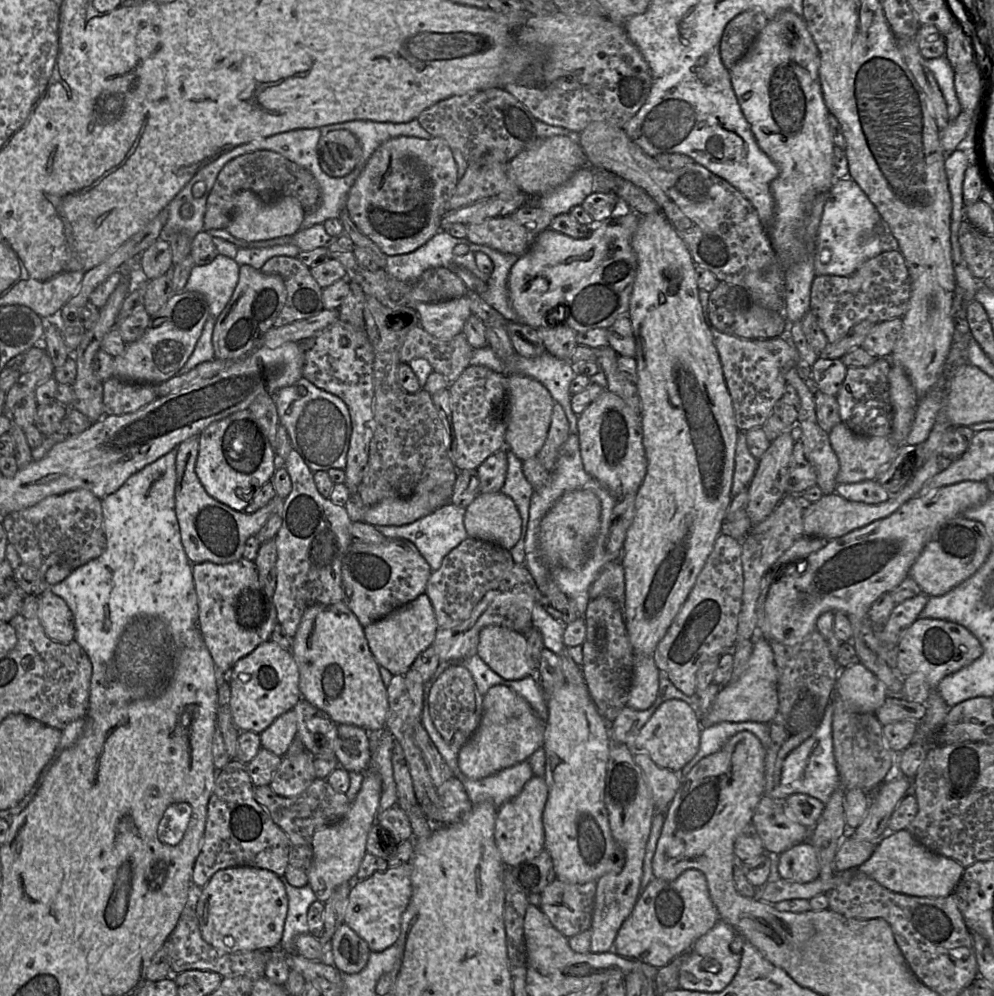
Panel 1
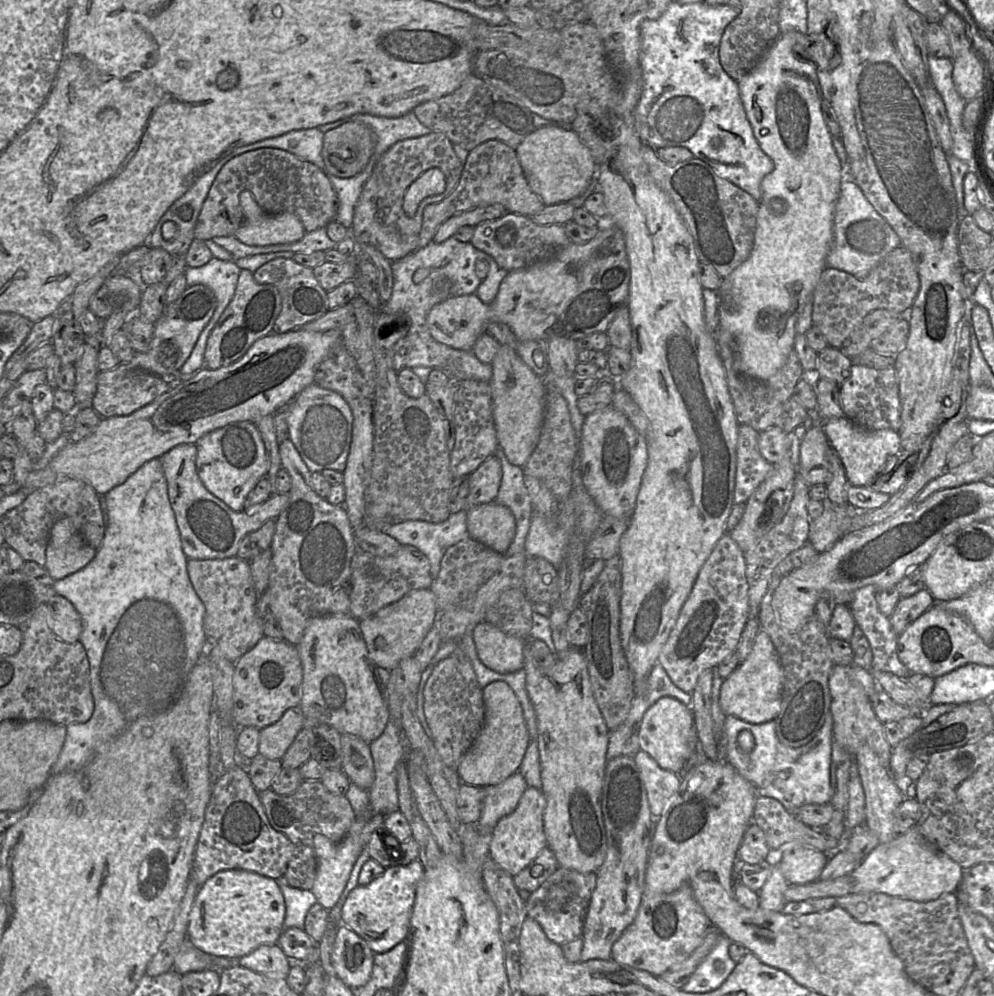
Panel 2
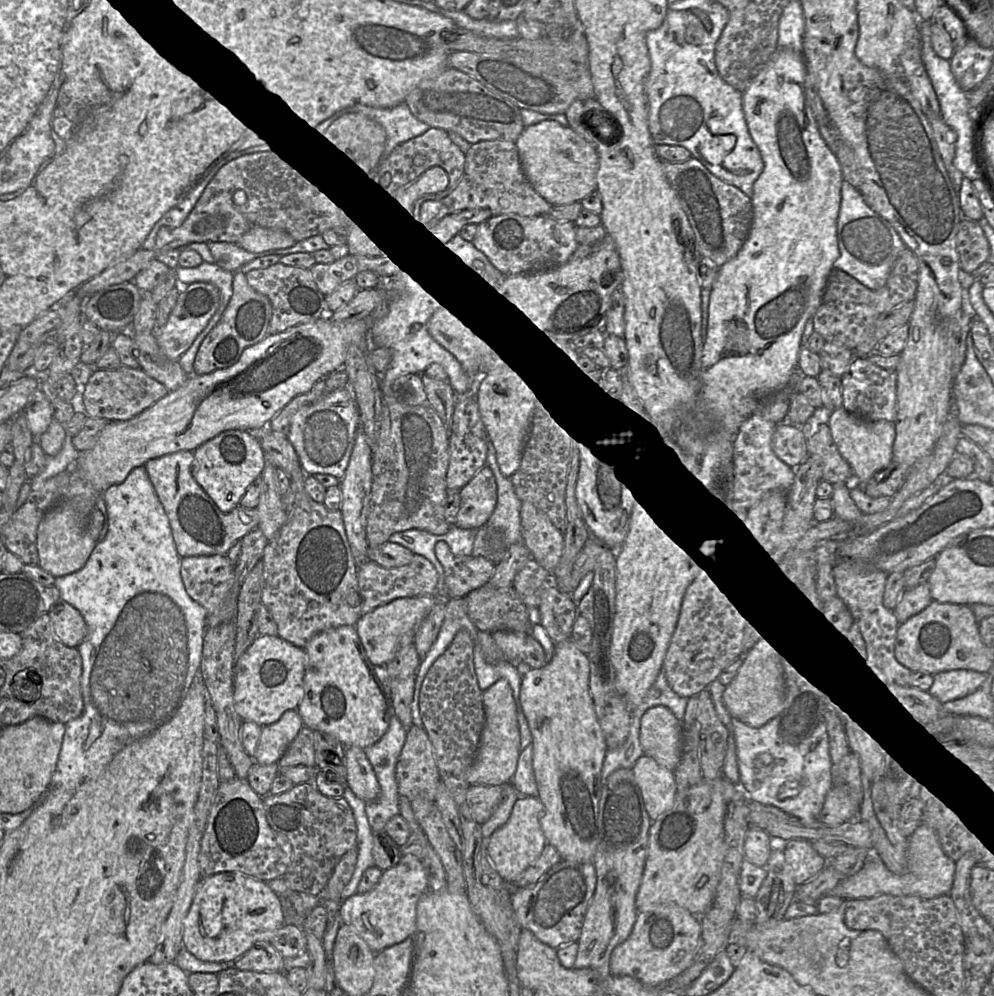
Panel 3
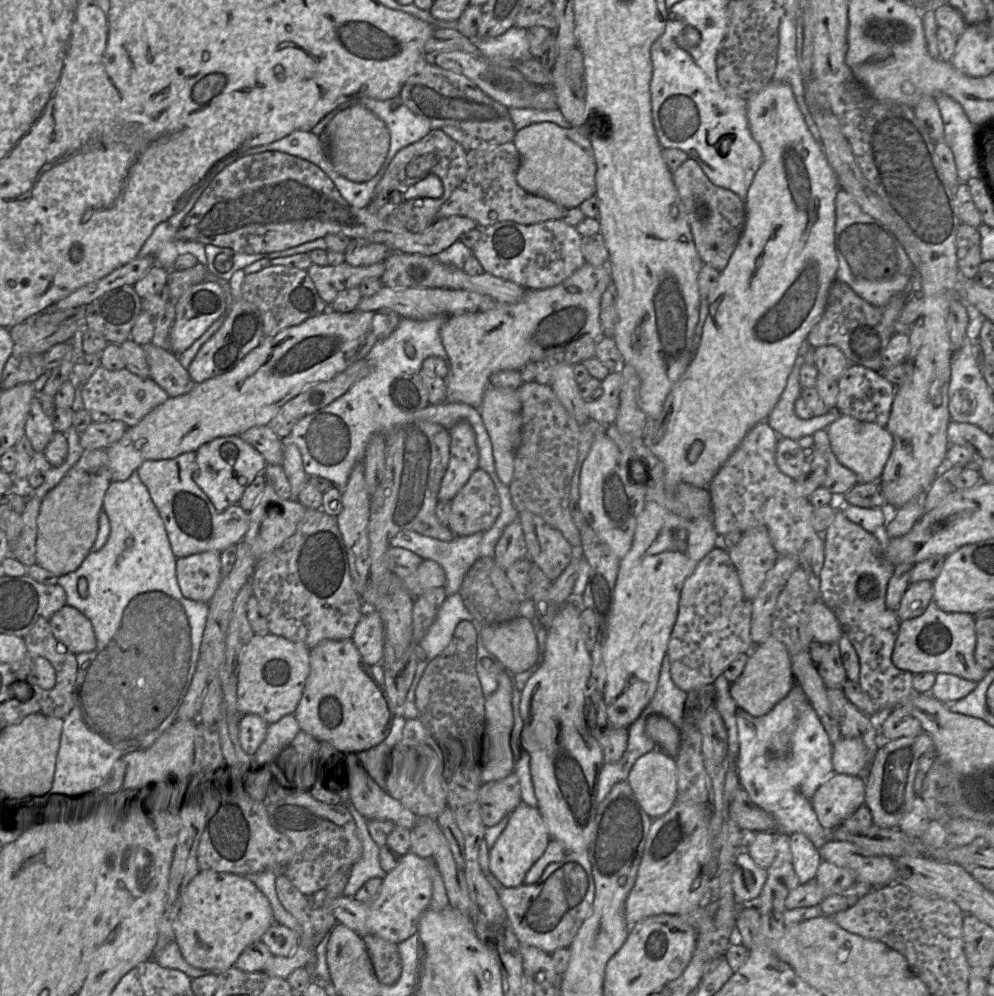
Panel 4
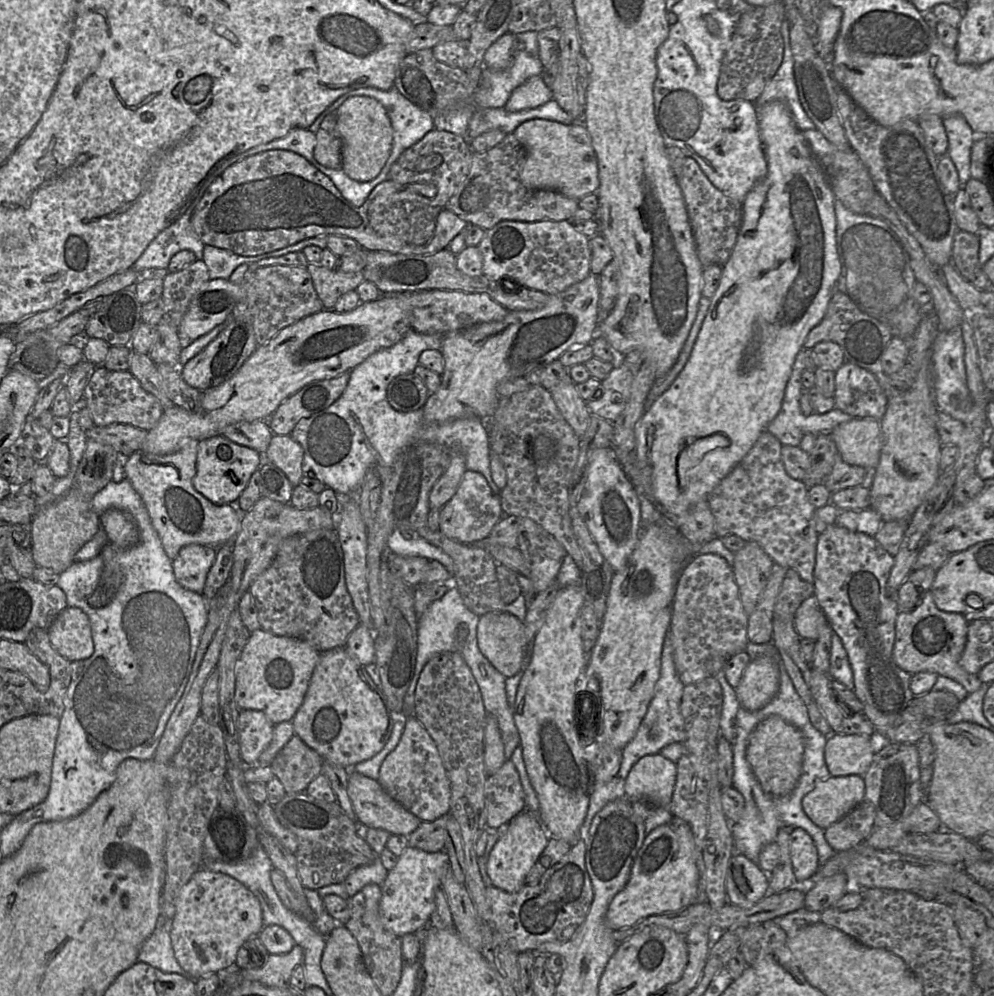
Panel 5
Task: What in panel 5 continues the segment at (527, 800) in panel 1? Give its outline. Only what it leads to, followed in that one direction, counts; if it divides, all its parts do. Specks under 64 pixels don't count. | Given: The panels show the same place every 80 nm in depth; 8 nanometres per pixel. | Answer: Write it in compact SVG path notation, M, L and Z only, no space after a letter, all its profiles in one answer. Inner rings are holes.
M526 808L515 816L502 829L501 837L489 855L487 873L492 885L509 893L521 889L526 884L526 877L531 868L545 850L549 837L537 814L531 813Z

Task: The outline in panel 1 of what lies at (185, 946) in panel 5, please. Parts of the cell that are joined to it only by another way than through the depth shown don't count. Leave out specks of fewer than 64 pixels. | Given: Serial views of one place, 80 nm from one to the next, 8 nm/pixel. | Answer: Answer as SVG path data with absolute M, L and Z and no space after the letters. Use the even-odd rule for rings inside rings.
M231 867L217 871L200 890L196 916L202 938L217 951L238 954L280 948L288 913L288 897L282 879L255 867Z

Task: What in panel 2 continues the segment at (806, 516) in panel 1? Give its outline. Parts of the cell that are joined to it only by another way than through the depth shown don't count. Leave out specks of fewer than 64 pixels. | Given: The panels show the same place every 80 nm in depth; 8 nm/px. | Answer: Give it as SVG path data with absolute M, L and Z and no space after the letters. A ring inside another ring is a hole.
M825 500L822 514L815 520L810 520L808 543L810 543L818 553L826 551L844 535L849 533L852 519L862 512L866 511L860 511L848 502L843 505L835 505Z

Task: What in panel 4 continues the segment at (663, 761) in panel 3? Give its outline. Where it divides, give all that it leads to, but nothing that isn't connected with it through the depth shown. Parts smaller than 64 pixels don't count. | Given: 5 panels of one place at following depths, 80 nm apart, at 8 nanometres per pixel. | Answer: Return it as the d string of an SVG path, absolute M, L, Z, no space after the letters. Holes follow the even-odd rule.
M652 714L645 722L647 736L670 757L676 759L680 749L680 729L660 714Z

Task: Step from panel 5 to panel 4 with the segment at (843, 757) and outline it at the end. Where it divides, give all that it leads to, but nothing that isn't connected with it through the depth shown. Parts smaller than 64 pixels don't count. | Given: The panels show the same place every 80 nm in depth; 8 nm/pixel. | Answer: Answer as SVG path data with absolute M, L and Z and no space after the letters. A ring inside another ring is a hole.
M841 737L832 744L832 764L835 774L859 776L869 767L871 760L860 738Z

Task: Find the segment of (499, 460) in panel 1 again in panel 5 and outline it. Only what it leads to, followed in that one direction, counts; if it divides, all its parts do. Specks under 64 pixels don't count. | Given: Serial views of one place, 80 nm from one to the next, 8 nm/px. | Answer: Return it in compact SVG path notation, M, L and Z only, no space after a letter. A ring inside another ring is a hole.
M467 470L454 496L441 508L438 530L452 540L472 544L487 538L503 516L500 496L492 491L486 478Z

